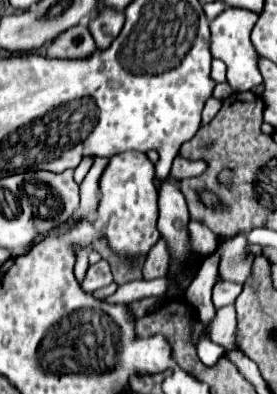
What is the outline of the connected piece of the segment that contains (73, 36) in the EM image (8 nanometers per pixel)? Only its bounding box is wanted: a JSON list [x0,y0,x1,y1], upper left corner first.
[48,23,96,59]

